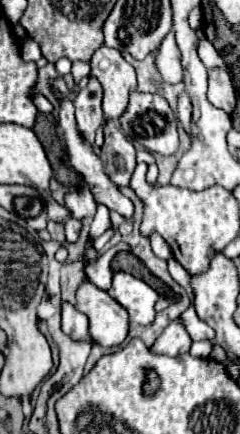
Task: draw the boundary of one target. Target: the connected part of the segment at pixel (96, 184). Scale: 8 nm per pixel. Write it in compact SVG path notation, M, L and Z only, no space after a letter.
M59 95L59 125L61 125L61 129L63 129L63 137L65 137L65 145L67 145L67 153L69 153L69 159L71 159L73 169L81 175L83 185L89 187L89 191L91 191L95 203L103 203L105 207L109 207L109 209L121 213L123 217L131 217L131 215L133 215L133 203L131 203L125 195L121 195L119 187L117 187L117 185L107 177L107 173L103 171L101 159L99 159L99 157L91 151L91 147L87 147L85 141L81 139L81 135L79 135L79 131L77 131L77 127L75 127L73 109L75 109L75 107L73 107L73 101L67 99L67 97L63 97L63 95Z

